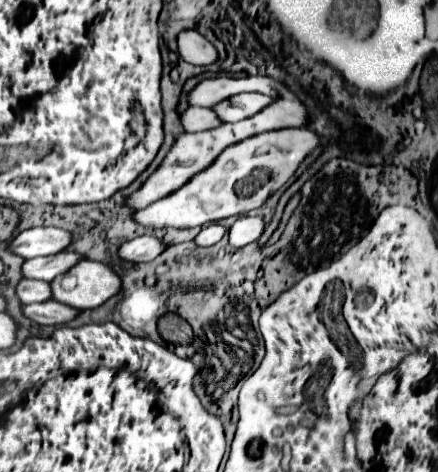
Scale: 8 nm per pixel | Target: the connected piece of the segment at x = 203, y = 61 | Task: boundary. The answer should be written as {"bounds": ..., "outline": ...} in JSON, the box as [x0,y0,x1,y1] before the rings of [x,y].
{"bounds":[178,30,218,66],"outline":[[[184,30],[178,36],[178,48],[180,56],[198,66],[208,66],[218,60],[218,50],[214,48],[212,42],[208,42],[200,32],[196,30]]]}

